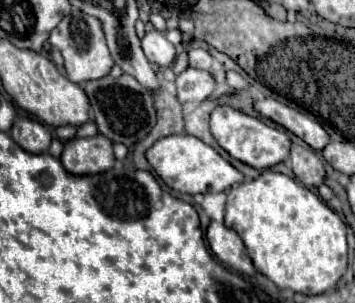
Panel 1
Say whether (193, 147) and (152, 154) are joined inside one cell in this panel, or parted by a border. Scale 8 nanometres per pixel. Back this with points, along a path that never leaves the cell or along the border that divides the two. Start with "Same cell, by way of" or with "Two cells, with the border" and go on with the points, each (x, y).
Same cell, by way of (181, 142)

